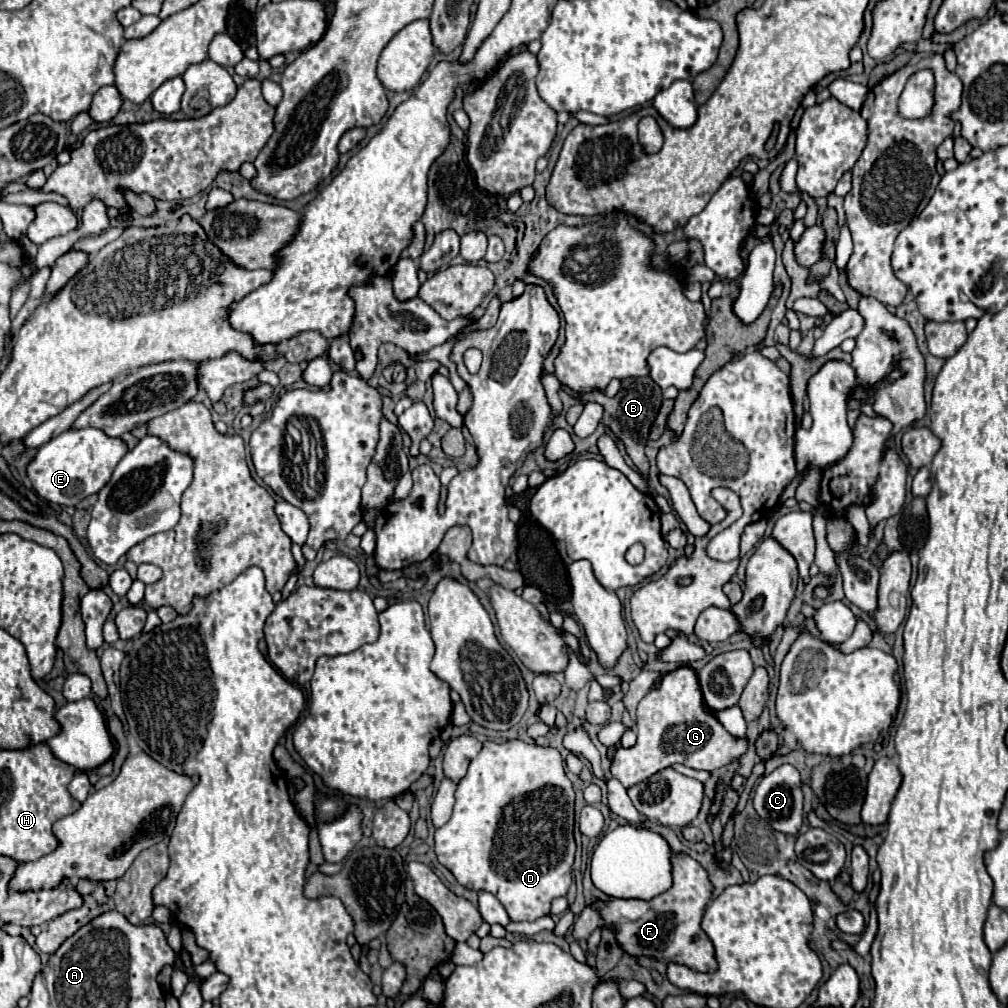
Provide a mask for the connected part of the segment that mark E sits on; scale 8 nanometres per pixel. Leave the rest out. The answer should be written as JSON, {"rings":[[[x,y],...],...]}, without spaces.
{"rings":[[[86,427],[86,429],[68,429],[58,437],[50,439],[42,447],[38,447],[34,459],[28,463],[26,473],[32,481],[34,491],[54,503],[54,505],[76,505],[92,493],[98,493],[110,475],[114,473],[120,459],[126,455],[128,447],[122,439],[112,439],[104,435],[100,429]]]}

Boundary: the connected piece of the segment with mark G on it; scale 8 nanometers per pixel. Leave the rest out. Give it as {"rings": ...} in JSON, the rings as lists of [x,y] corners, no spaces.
{"rings":[[[678,667],[662,675],[656,687],[638,703],[636,733],[636,745],[628,749],[616,749],[610,765],[612,777],[624,787],[632,787],[676,763],[698,771],[716,771],[736,761],[746,751],[746,741],[734,739],[720,725],[714,713],[706,709],[696,671],[690,667]]]}

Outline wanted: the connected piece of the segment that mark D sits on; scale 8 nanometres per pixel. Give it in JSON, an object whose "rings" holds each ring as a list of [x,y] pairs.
{"rings":[[[512,739],[512,741],[484,741],[482,751],[472,759],[466,777],[458,783],[456,789],[456,805],[454,805],[454,813],[450,817],[450,821],[436,829],[434,835],[434,851],[438,861],[456,877],[456,881],[472,891],[488,891],[492,893],[508,911],[512,921],[536,921],[544,915],[550,915],[550,903],[556,897],[566,895],[570,883],[572,883],[572,863],[574,863],[574,853],[576,853],[576,845],[574,845],[574,789],[570,779],[564,773],[564,759],[560,755],[560,751],[552,749],[552,747],[538,747],[538,745],[528,745],[520,739]]]}

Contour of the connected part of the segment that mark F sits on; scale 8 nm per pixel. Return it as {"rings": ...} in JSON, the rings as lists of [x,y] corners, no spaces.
{"rings":[[[672,855],[674,885],[654,901],[618,901],[610,899],[598,913],[616,929],[618,943],[630,955],[648,955],[662,961],[684,963],[694,971],[714,971],[714,949],[710,939],[700,929],[700,919],[706,903],[710,901],[710,881],[706,871],[688,855]]]}

